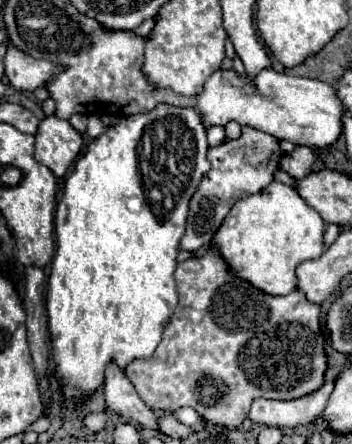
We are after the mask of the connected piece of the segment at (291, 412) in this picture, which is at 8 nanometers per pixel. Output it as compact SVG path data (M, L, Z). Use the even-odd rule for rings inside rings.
M326 381L314 395L306 395L292 401L256 399L250 409L250 419L260 425L272 427L302 427L322 423L322 411L328 395L334 389L334 381Z

